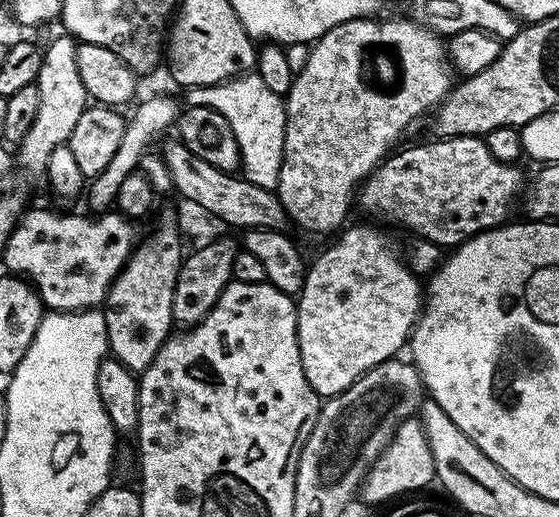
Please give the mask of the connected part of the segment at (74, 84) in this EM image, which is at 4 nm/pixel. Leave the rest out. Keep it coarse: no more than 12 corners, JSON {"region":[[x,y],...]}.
{"region":[[76,40],[43,49],[41,108],[17,165],[46,174],[89,108]]}

